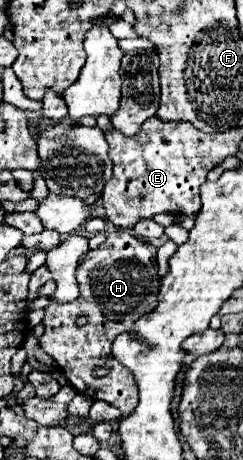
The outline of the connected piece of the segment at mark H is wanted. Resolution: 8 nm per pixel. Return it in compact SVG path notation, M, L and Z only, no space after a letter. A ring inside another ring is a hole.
M126 230L108 232L106 242L84 256L76 276L80 296L72 304L50 304L44 310L46 332L40 338L40 346L58 362L60 372L80 394L104 400L122 414L130 414L138 406L138 388L132 372L114 360L112 342L124 332L134 336L134 322L158 306L160 276L156 248ZM82 314L86 316L86 324L78 326L76 318ZM96 368L110 368L110 374L96 378L92 374Z

